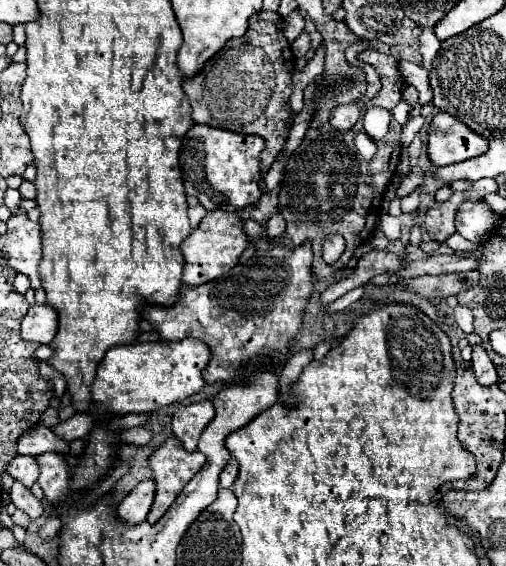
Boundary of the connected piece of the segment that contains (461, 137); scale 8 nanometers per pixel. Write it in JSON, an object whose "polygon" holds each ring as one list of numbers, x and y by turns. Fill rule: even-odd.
{"polygon":[[443,111,433,117,427,133,427,155,435,167,467,161,489,149,487,139,473,133,459,119]]}

